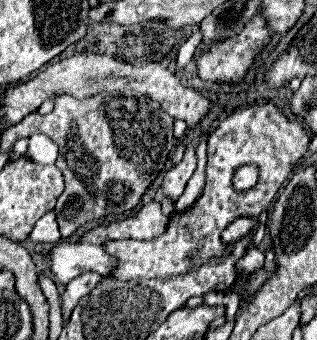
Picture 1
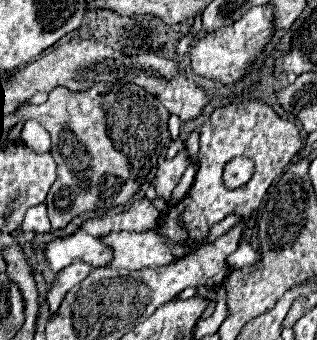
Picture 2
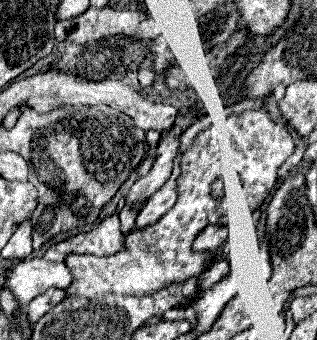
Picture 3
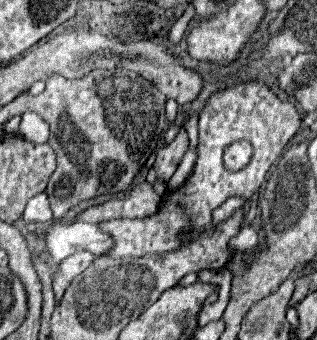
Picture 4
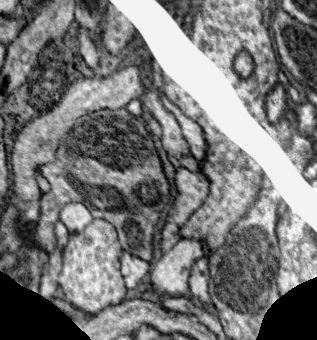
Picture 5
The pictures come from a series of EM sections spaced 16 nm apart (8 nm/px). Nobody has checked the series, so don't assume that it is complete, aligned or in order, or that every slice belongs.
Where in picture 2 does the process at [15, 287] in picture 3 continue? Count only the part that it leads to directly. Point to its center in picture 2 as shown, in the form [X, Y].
[81, 247]

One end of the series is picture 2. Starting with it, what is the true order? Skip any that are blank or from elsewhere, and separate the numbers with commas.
2, 4, 1, 5, 3

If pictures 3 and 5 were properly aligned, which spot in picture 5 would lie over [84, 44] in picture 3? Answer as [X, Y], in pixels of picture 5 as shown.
[25, 82]

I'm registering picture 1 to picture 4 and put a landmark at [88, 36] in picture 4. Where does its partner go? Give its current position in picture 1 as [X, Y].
[97, 58]

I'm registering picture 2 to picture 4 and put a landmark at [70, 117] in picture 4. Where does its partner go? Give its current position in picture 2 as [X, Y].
[72, 127]

